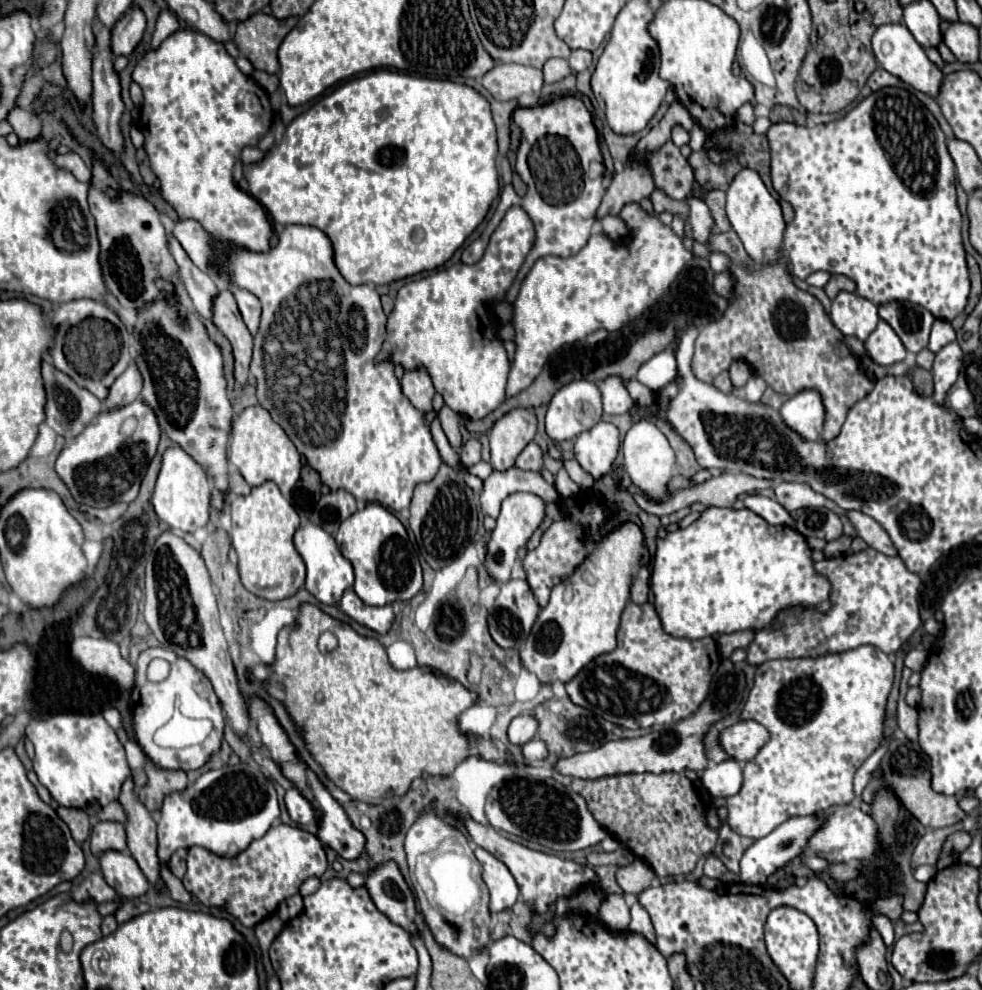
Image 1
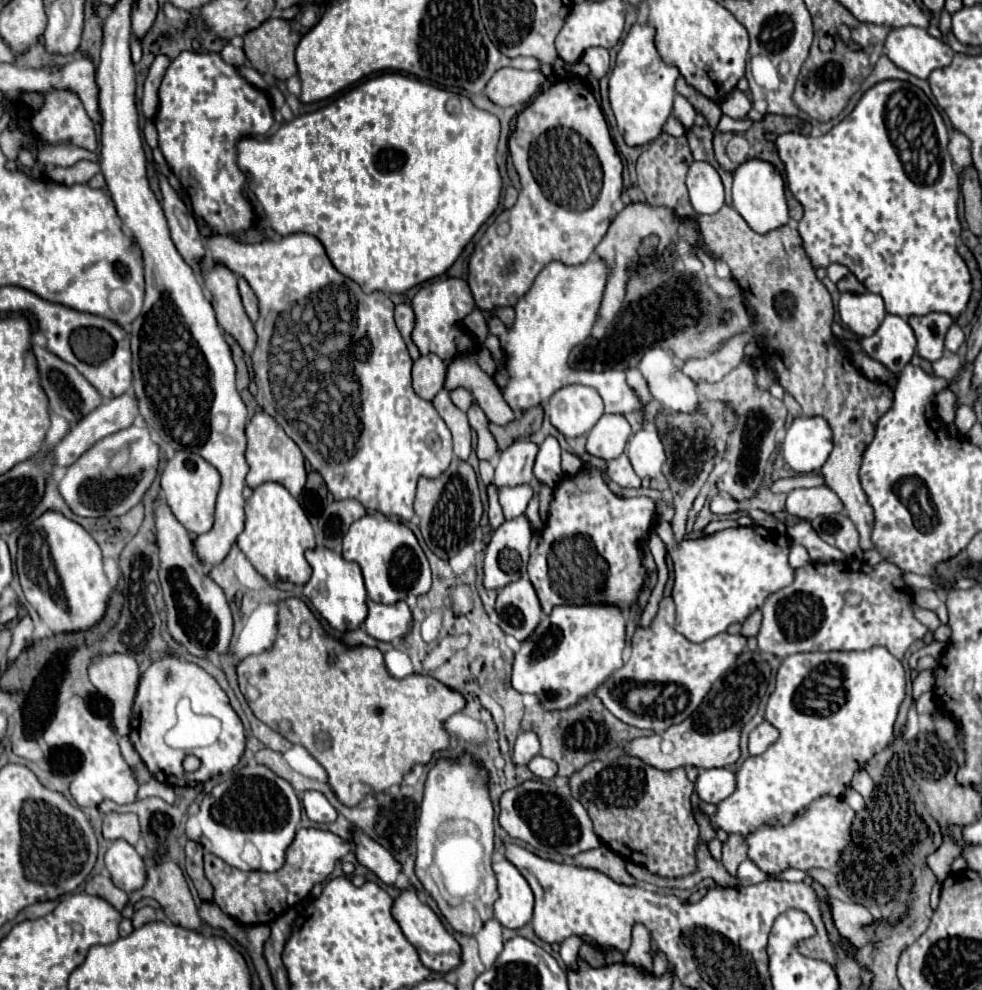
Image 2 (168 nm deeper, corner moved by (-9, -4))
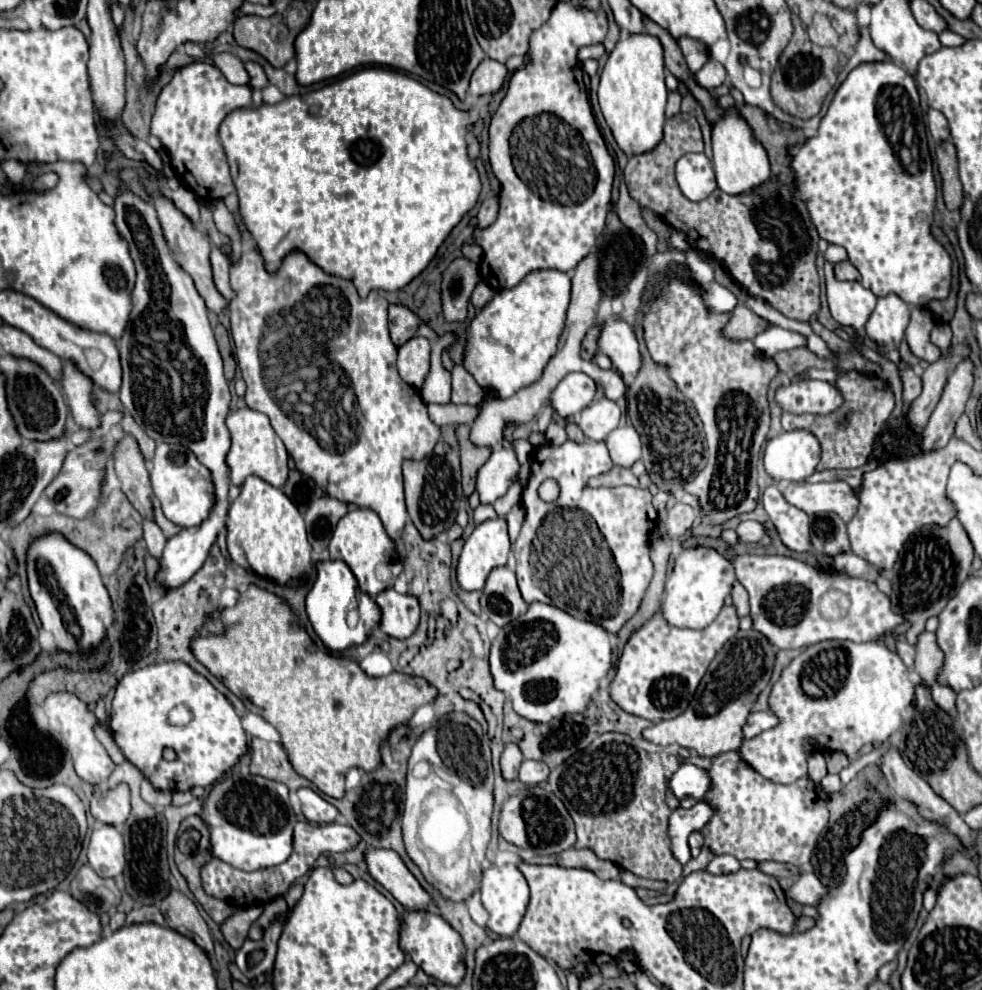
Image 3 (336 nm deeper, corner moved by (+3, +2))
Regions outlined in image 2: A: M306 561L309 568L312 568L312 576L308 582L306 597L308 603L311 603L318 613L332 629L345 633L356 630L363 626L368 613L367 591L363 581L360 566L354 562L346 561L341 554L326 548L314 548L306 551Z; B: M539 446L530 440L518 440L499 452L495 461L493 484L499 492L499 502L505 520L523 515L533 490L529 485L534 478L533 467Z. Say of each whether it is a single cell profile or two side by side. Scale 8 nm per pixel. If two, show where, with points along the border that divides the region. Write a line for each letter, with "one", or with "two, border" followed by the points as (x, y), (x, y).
A: one
B: two, border (528, 484), (504, 486), (499, 492)

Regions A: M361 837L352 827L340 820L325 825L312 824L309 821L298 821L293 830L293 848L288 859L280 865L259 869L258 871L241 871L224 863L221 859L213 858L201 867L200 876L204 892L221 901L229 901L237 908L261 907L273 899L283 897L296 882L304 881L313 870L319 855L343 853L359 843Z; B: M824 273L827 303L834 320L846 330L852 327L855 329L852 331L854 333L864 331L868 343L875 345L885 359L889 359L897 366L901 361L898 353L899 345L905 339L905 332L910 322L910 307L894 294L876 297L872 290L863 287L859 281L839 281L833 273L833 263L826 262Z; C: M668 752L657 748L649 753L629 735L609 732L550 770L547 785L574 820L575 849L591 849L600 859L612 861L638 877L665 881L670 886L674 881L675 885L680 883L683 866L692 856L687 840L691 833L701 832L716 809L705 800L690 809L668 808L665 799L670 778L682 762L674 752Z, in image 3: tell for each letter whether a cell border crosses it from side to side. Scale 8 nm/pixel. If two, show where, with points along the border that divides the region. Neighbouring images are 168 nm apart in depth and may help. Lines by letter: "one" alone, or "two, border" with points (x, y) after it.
A: one
B: two, border (879, 298), (867, 318), (863, 330)
C: two, border (671, 811), (667, 820), (667, 834), (673, 855), (682, 866)

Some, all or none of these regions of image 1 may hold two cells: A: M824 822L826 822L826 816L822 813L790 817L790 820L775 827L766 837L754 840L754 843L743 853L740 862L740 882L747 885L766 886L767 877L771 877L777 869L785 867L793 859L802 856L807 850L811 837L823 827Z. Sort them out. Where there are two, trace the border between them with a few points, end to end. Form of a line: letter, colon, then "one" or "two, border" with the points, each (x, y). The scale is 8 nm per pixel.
A: one

